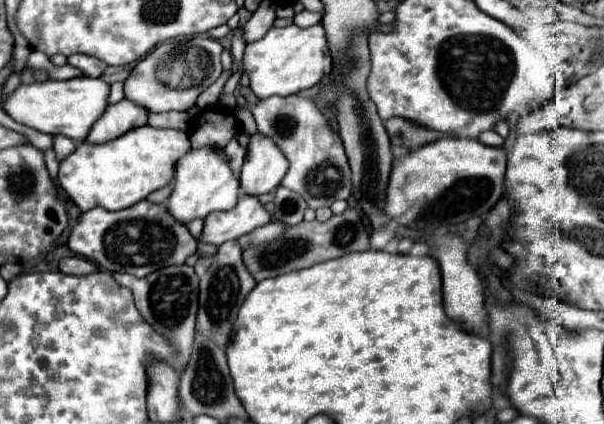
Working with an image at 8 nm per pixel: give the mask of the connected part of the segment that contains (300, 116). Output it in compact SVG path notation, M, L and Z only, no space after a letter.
M302 95L288 97L270 97L252 107L258 131L276 141L286 159L290 161L288 173L282 179L282 185L302 193L308 207L328 207L336 199L348 199L352 191L350 165L344 153L340 135L332 129L328 117L322 109Z

